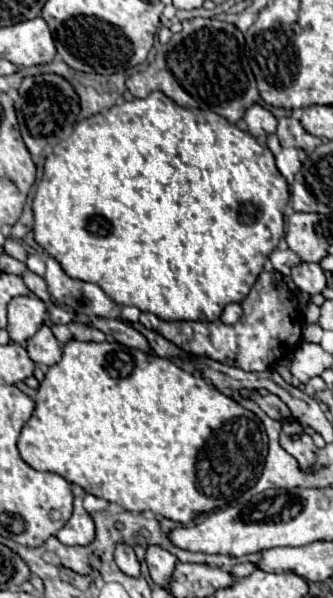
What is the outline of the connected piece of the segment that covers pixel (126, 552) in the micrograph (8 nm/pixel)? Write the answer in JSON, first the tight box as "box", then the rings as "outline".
{"box":[115,542,139,576],"outline":[[[119,542],[115,546],[115,564],[129,576],[139,576],[139,560],[129,544]]]}

